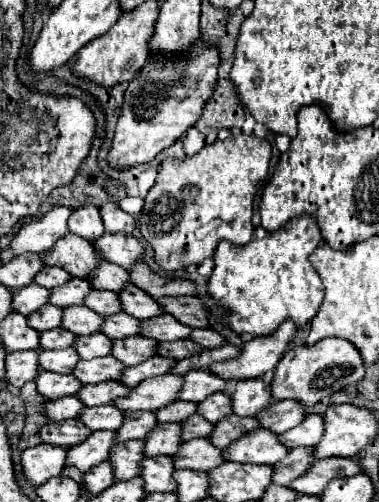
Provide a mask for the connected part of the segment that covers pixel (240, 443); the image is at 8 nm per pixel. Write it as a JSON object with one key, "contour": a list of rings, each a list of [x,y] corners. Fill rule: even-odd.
{"contour":[[[254,429],[238,437],[226,449],[222,449],[224,461],[236,463],[256,463],[256,465],[274,465],[288,455],[288,449],[280,445],[278,435],[268,433],[266,429]]]}

